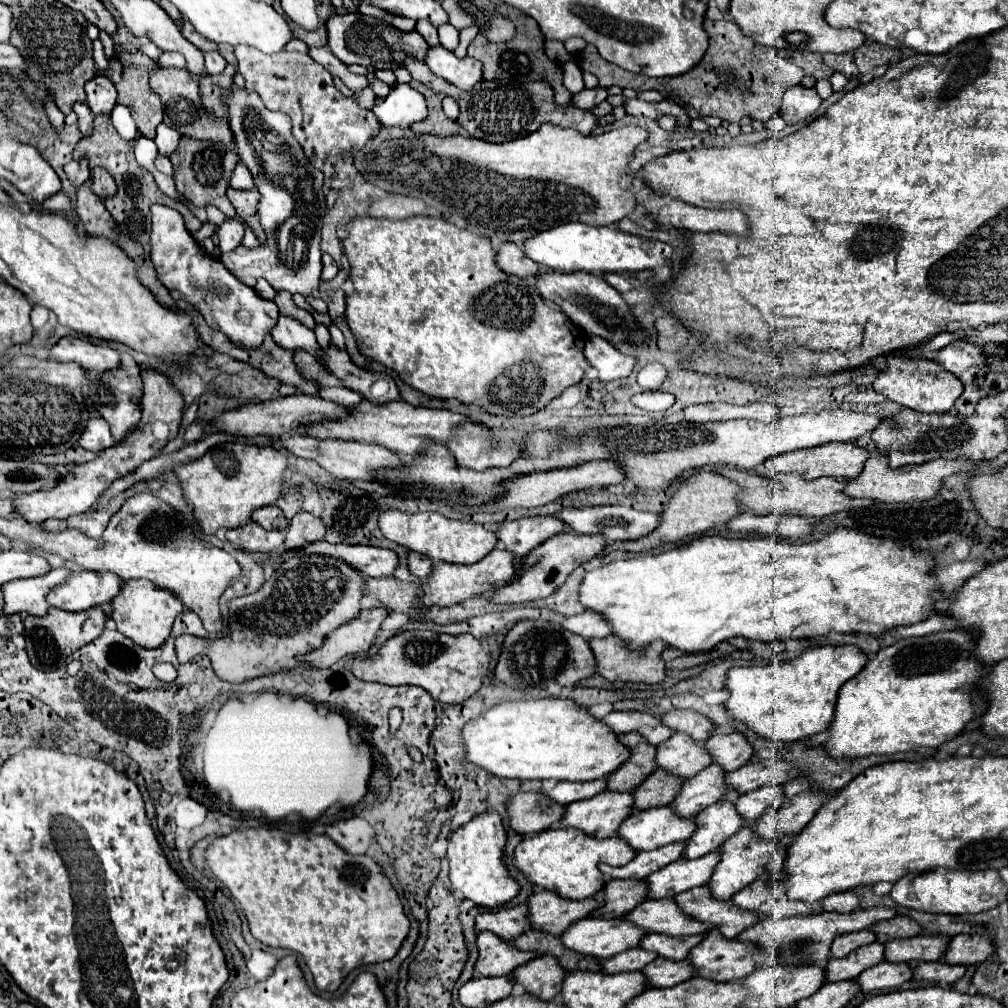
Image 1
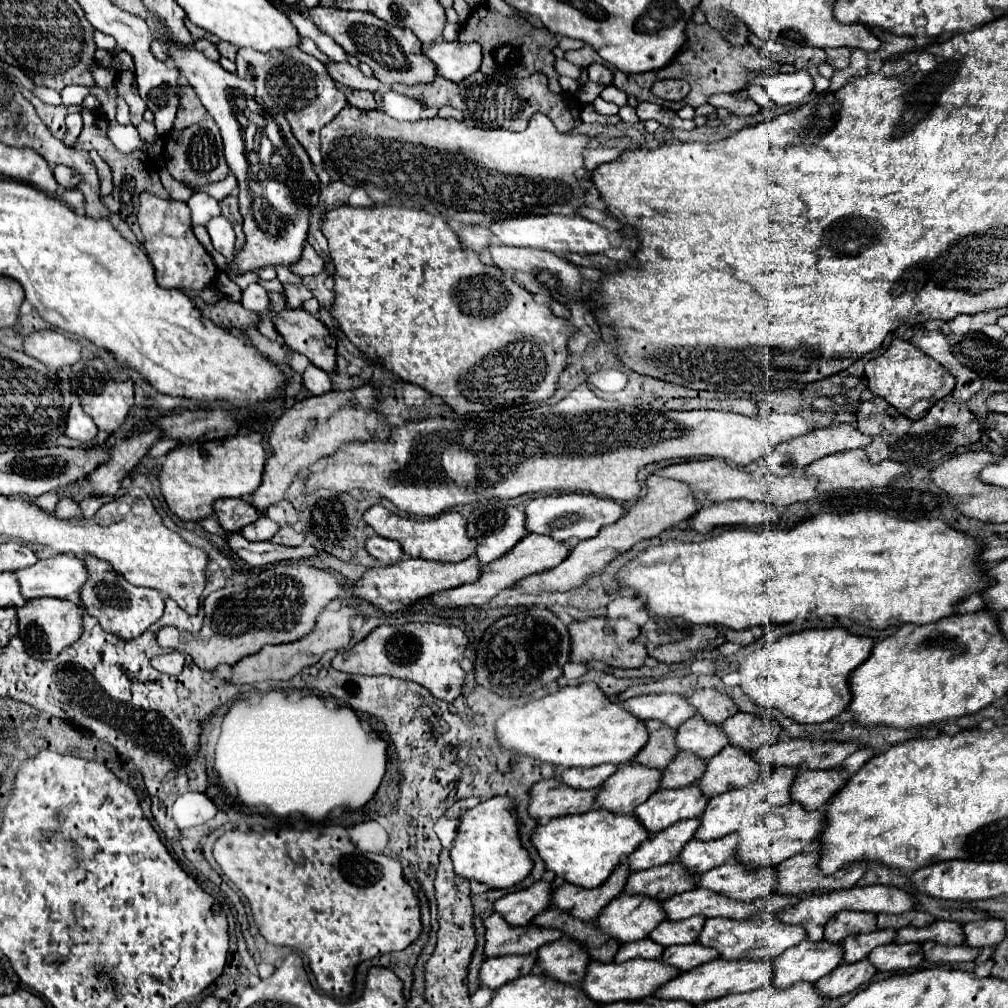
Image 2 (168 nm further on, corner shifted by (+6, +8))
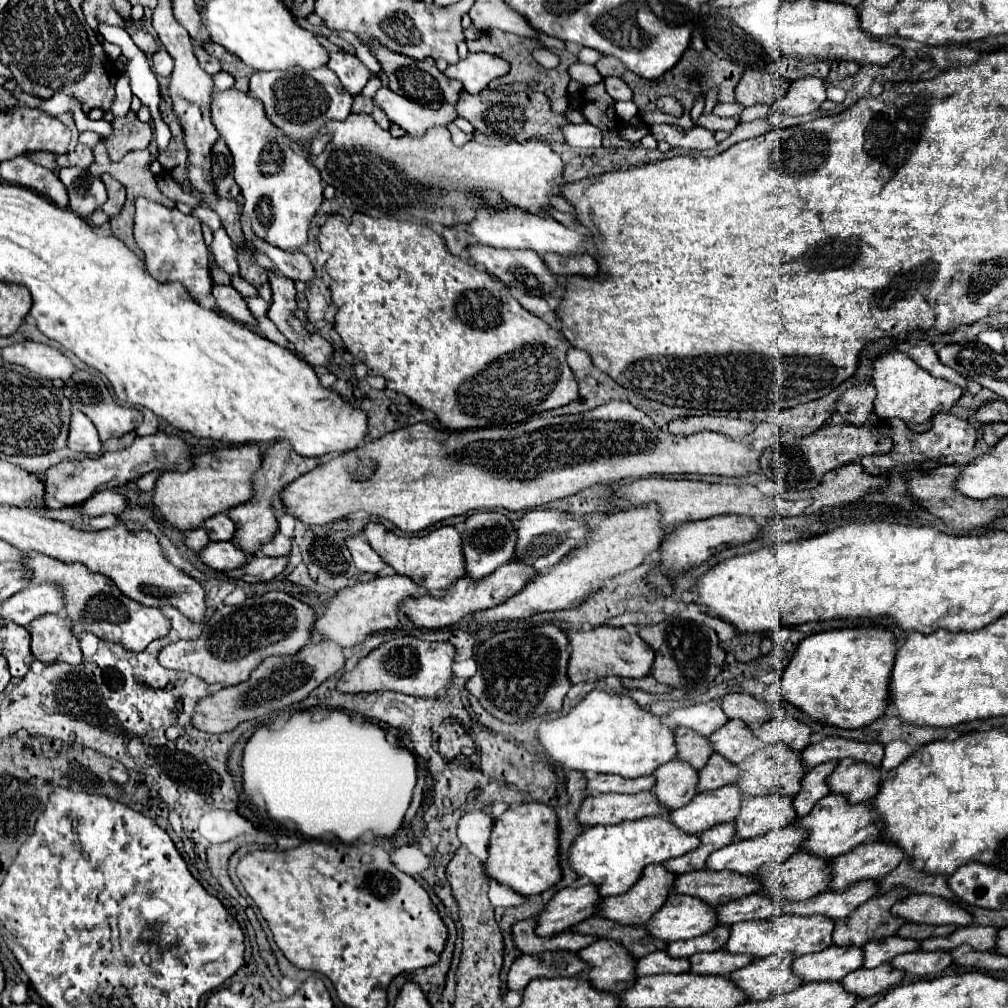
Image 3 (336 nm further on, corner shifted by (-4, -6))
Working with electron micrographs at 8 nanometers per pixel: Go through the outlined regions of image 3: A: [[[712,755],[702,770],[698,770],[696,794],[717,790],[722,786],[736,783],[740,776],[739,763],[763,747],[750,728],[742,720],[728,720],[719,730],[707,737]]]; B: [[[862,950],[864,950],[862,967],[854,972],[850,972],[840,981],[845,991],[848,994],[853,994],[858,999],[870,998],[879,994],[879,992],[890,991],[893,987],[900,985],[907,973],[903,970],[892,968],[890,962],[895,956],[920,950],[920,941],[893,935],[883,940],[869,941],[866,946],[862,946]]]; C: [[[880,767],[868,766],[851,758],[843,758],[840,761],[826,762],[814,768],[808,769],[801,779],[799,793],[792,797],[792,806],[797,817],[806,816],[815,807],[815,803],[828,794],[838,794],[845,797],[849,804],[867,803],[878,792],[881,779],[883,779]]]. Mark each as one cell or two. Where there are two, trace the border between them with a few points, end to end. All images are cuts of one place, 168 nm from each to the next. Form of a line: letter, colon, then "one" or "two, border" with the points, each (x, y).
A: two, border (712, 753), (718, 753), (737, 765)
B: two, border (889, 965), (885, 963), (870, 968), (862, 967)
C: two, border (838, 761), (825, 781), (830, 793)

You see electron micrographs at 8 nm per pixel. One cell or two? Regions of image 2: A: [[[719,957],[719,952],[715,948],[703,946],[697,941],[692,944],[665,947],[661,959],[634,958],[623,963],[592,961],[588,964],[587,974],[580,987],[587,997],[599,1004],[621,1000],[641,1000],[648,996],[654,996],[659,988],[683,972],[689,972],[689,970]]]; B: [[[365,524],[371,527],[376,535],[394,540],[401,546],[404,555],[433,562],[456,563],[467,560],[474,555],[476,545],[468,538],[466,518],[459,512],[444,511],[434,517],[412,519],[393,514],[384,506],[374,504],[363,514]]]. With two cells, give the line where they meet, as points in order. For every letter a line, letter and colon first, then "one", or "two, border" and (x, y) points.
A: two, border (659, 959), (676, 967), (681, 973)
B: one

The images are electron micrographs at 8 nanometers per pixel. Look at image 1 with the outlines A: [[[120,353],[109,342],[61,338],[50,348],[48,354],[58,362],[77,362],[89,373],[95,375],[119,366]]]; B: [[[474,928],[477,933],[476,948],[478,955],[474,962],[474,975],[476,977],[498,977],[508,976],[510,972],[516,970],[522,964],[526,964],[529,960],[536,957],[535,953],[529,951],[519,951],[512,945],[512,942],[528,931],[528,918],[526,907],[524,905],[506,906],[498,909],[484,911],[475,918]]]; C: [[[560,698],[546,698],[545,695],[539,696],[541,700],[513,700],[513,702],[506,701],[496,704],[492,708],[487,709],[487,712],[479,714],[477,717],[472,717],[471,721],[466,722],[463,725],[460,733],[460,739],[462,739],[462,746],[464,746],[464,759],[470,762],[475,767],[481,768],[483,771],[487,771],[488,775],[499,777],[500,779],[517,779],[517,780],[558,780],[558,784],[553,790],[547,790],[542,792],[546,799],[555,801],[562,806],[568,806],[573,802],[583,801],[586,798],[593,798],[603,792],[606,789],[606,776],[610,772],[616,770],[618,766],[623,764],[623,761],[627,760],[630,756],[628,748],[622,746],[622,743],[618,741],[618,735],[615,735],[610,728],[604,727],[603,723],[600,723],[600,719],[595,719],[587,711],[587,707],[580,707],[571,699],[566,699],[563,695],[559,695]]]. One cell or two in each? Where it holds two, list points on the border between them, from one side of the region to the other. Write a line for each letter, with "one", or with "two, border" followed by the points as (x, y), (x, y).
A: one
B: two, border (477, 934), (480, 931), (492, 931), (500, 939), (511, 943)
C: two, border (605, 778), (597, 777), (587, 781), (559, 781)

